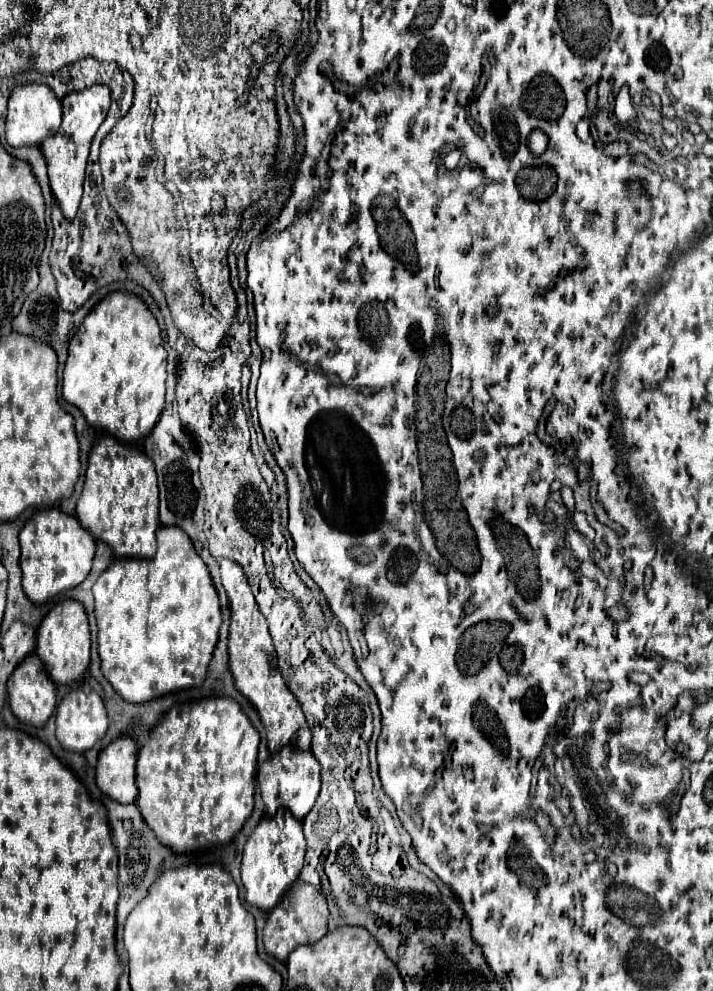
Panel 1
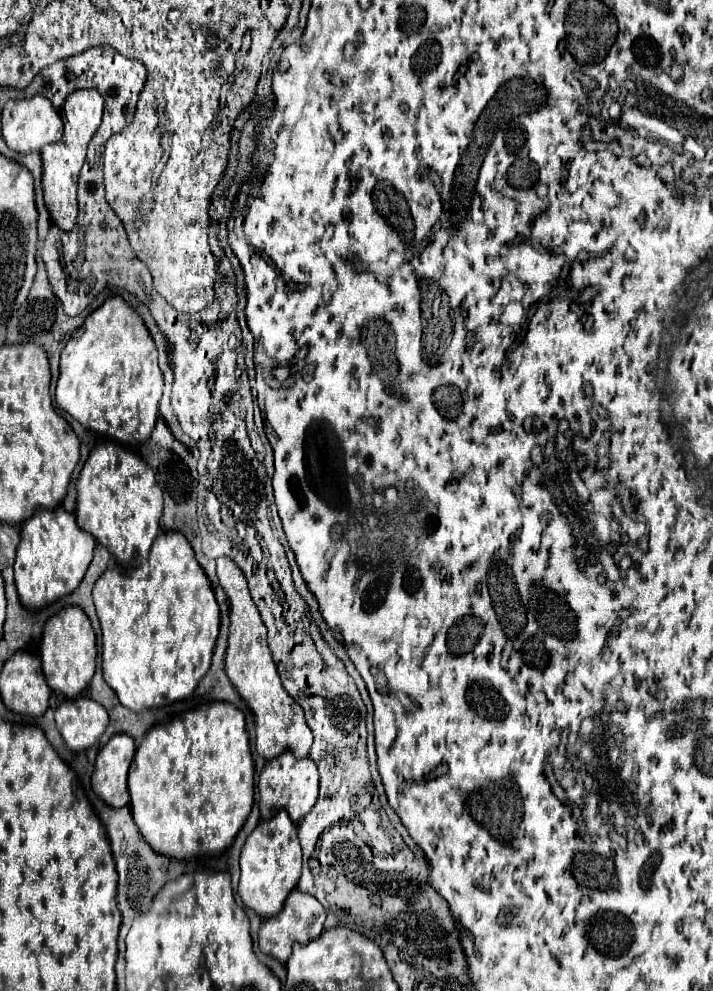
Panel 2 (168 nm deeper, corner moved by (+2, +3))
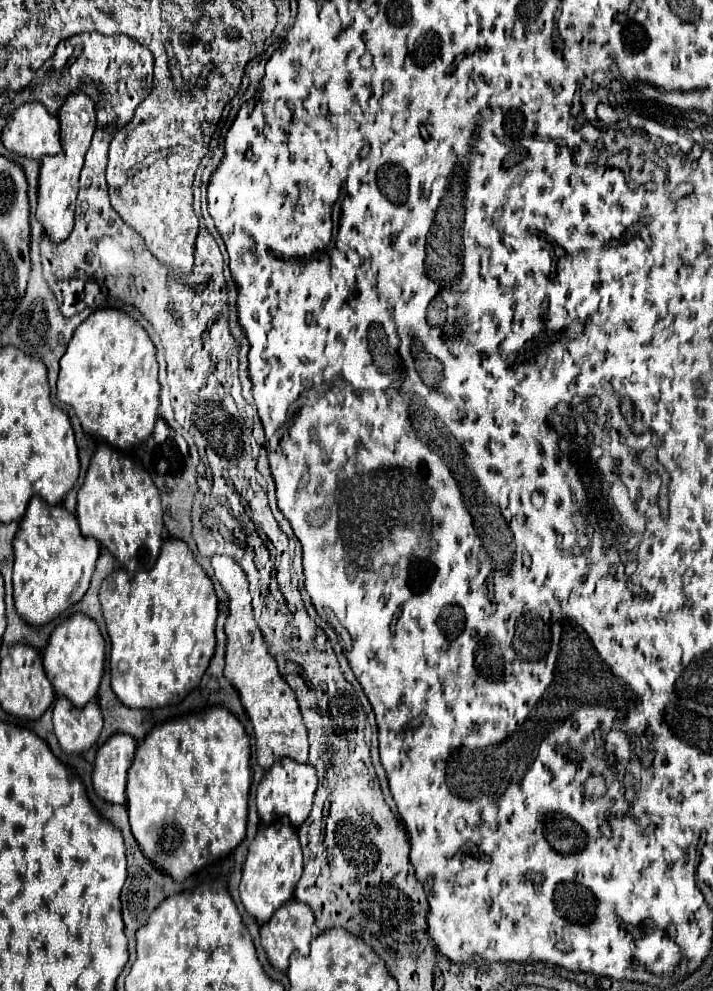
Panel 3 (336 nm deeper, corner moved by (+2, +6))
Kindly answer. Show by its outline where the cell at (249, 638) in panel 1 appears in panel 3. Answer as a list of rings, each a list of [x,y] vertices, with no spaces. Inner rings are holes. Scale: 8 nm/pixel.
[[[213,556],[211,562],[213,562],[215,578],[221,582],[223,590],[229,596],[229,618],[225,622],[225,634],[227,634],[225,676],[237,688],[241,696],[241,704],[245,706],[245,712],[253,724],[257,762],[263,770],[271,768],[273,762],[283,756],[293,758],[297,762],[307,762],[307,756],[309,756],[307,728],[301,720],[295,694],[277,672],[277,662],[269,654],[265,638],[253,620],[251,594],[249,594],[249,582],[245,578],[245,572],[229,556]]]

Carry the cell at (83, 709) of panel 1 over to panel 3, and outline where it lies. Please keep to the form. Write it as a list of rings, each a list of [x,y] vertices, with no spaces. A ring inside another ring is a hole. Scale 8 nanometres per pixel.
[[[59,698],[53,710],[53,728],[61,748],[67,754],[87,752],[99,738],[103,728],[103,714],[97,700],[77,708],[67,698]]]

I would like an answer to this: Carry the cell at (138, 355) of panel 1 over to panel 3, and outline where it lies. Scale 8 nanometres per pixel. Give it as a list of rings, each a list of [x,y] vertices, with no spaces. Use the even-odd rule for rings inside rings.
[[[103,308],[75,330],[61,358],[57,400],[77,412],[87,434],[129,450],[153,432],[159,408],[157,370],[157,348],[147,332],[127,312]]]

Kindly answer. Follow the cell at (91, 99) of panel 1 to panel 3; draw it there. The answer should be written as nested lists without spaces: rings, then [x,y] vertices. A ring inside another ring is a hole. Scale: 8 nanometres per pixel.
[[[85,92],[69,94],[59,110],[59,122],[61,122],[61,152],[55,156],[41,158],[39,206],[37,206],[37,220],[45,226],[45,234],[55,242],[65,240],[73,230],[79,172],[83,168],[85,152],[95,132],[95,102]]]

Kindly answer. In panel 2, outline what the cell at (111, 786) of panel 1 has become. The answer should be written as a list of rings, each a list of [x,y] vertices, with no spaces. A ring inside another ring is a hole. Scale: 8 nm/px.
[[[115,735],[99,751],[91,777],[93,791],[111,807],[129,805],[127,771],[135,755],[135,743],[127,735]]]

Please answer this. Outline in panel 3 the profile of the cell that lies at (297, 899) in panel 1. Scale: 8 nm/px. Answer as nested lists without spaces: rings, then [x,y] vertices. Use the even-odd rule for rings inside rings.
[[[301,900],[283,904],[269,922],[261,926],[261,946],[273,968],[285,972],[293,950],[309,952],[309,942],[317,934],[315,914]]]

